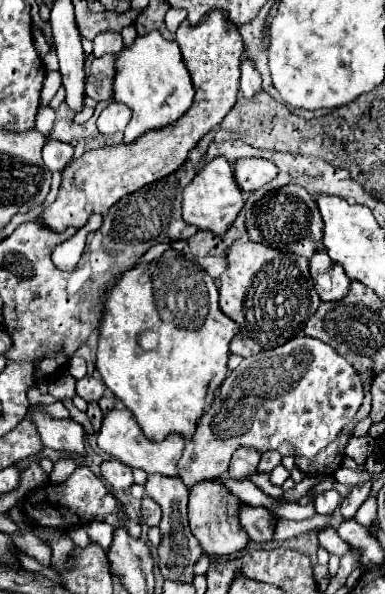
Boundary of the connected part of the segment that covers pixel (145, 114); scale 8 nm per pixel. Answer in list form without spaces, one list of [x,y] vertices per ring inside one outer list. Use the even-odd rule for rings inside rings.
[[[157,32],[139,36],[133,42],[133,46],[123,48],[117,56],[115,70],[117,74],[115,74],[113,98],[129,106],[133,112],[131,122],[125,128],[123,142],[135,142],[149,130],[159,130],[177,122],[193,102],[195,90],[191,84],[191,76],[183,64],[177,42],[169,42]]]

